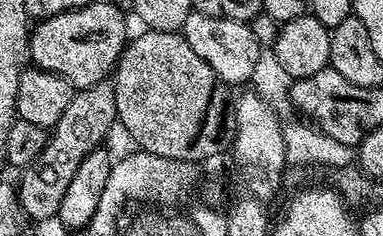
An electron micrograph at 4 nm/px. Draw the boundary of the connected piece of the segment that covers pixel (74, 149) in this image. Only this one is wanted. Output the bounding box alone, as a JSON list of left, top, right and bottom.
[16,82,117,220]

